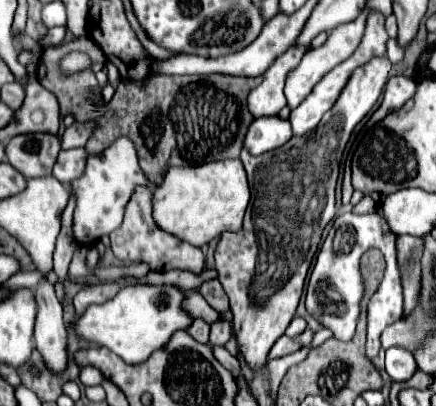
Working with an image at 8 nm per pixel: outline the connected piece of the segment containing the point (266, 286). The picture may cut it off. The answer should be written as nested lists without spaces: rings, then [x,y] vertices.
[[[388,58],[370,60],[368,66],[354,70],[346,90],[342,90],[338,102],[316,130],[260,156],[252,156],[248,150],[240,154],[252,198],[242,230],[222,234],[218,242],[216,272],[230,298],[240,352],[252,370],[260,370],[266,364],[272,344],[296,314],[322,230],[336,216],[336,182],[344,148],[360,120],[374,110],[390,80],[390,70]]]

